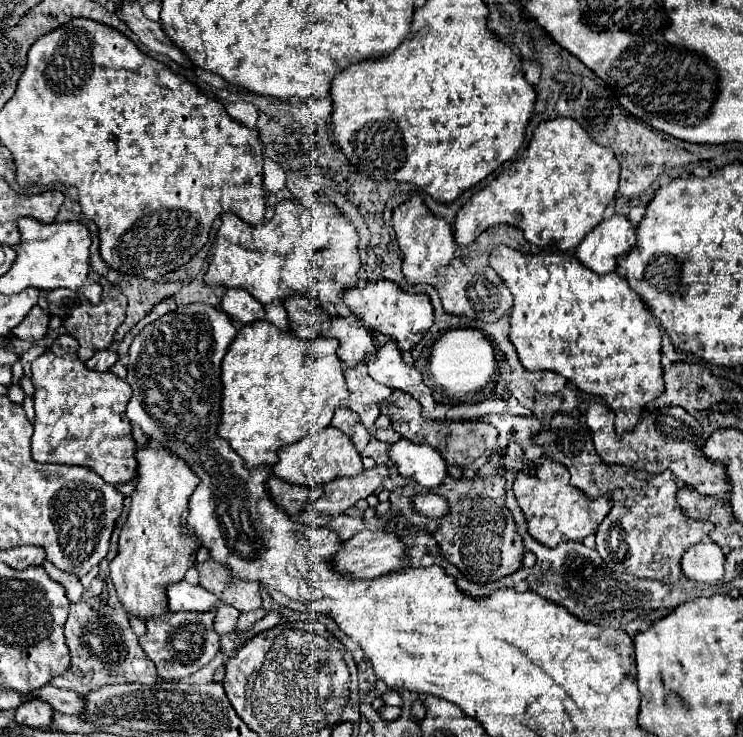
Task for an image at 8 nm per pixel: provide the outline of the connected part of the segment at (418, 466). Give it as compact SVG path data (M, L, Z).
M400 438L390 448L390 458L398 464L398 472L402 476L410 476L428 490L438 488L448 476L446 460L438 454L438 450L426 444L406 442L406 438Z

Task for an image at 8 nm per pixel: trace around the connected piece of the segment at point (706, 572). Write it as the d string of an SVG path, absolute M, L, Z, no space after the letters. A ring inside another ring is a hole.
M704 540L694 544L682 556L682 572L686 578L696 582L716 584L724 574L726 552L712 540Z

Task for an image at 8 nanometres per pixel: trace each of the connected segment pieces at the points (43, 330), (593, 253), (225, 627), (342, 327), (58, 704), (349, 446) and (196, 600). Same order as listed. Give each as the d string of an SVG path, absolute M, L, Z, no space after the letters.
M34 306L28 312L28 316L12 330L12 334L24 340L40 340L48 334L48 324L50 324L50 316L40 306Z
M622 214L600 222L582 244L576 248L576 256L594 272L606 274L616 270L616 258L628 252L636 244L636 228Z
M226 604L218 606L216 608L216 620L214 620L214 630L218 634L226 634L226 632L232 632L236 630L236 620L238 620L240 612L236 608L230 608Z
M354 314L336 316L336 320L332 318L330 324L326 324L326 332L322 334L340 340L338 356L346 364L346 368L360 364L366 354L376 352L376 342L372 334L366 330L364 322L358 322L358 318L354 318Z
M46 684L38 692L34 692L32 698L46 700L54 710L58 710L62 714L82 714L82 710L86 706L86 698L82 694L56 688L52 684Z
M328 426L324 430L306 434L306 438L300 438L298 442L284 446L278 450L278 462L272 466L272 472L292 484L326 484L338 476L356 476L364 470L358 450L354 450L354 444L346 434L340 434L340 430L334 430L334 426Z
M176 582L168 586L168 610L180 612L180 610L192 610L192 612L206 612L214 610L220 602L214 594L210 594L202 586L192 586L188 582Z

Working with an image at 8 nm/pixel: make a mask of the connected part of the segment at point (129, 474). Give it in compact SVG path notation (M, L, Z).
M70 336L70 346L64 346L60 348L60 352L52 352L52 350L46 350L44 354L40 354L34 362L32 362L32 384L36 388L34 392L34 408L36 408L36 420L34 420L34 434L32 434L32 440L30 440L30 450L32 450L32 458L36 462L52 462L52 464L78 464L78 466L86 466L90 470L94 470L96 474L100 474L104 478L104 482L110 482L110 484L122 484L122 482L128 482L128 480L134 480L136 478L136 442L132 438L132 426L130 422L126 420L124 416L124 410L126 410L126 404L132 396L132 388L128 386L128 382L120 380L116 374L112 372L96 372L96 370L88 370L84 366L84 362L76 356L76 348L78 348L78 342Z

